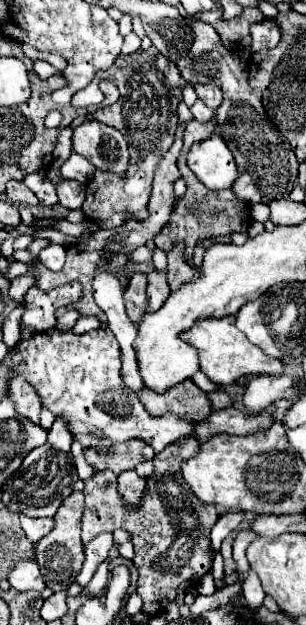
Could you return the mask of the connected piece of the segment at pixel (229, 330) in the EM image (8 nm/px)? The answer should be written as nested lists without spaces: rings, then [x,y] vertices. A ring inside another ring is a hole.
[[[220,317],[220,319],[204,319],[190,329],[180,333],[180,339],[192,345],[198,351],[198,363],[200,371],[218,385],[232,385],[238,377],[250,377],[250,375],[280,375],[284,371],[284,365],[280,359],[266,357],[264,351],[248,341],[244,333],[240,333],[234,325],[234,317]]]

